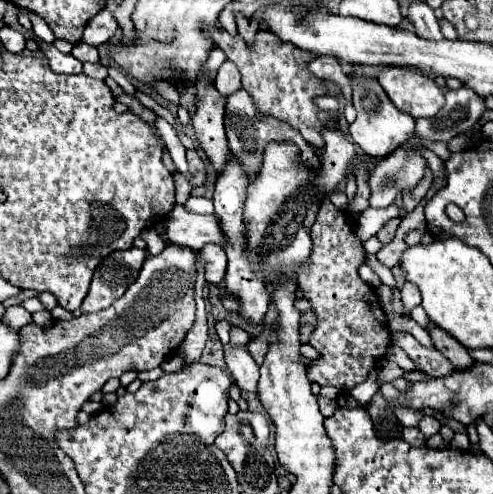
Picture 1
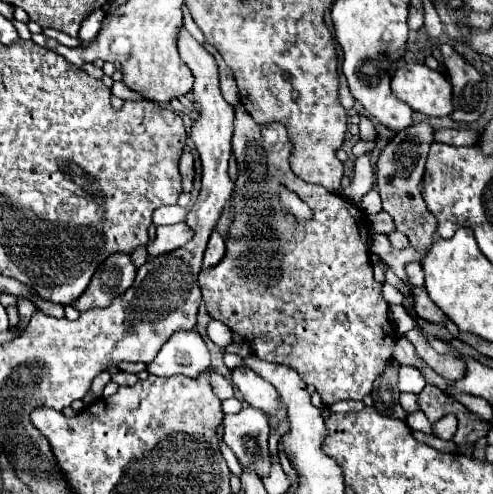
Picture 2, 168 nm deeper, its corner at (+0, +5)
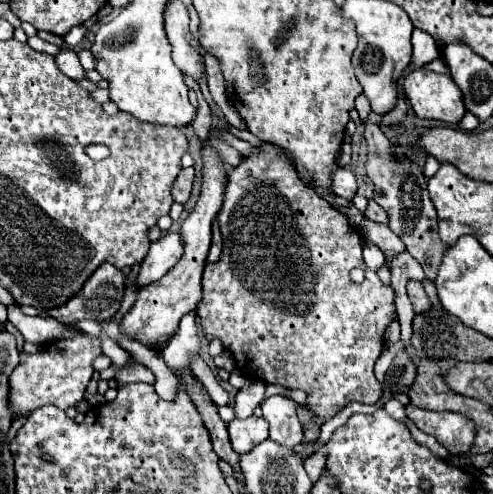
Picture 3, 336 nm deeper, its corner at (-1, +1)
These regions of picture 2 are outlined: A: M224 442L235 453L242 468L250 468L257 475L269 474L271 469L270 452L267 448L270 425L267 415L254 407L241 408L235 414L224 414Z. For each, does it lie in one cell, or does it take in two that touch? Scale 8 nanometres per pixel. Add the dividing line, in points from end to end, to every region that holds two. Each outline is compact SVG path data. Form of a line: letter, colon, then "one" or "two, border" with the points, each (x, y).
A: one

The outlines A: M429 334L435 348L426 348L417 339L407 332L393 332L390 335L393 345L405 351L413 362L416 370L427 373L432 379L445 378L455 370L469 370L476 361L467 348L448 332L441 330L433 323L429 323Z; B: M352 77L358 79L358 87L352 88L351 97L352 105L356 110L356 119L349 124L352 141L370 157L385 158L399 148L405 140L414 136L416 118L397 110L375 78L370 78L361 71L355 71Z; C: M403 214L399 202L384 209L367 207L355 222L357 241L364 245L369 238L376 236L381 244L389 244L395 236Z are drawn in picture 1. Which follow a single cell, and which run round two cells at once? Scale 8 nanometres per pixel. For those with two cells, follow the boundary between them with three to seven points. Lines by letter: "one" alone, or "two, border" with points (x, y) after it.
A: two, border (435, 348), (450, 361), (455, 369)
B: one
C: two, border (400, 217), (395, 216), (389, 219), (375, 235)

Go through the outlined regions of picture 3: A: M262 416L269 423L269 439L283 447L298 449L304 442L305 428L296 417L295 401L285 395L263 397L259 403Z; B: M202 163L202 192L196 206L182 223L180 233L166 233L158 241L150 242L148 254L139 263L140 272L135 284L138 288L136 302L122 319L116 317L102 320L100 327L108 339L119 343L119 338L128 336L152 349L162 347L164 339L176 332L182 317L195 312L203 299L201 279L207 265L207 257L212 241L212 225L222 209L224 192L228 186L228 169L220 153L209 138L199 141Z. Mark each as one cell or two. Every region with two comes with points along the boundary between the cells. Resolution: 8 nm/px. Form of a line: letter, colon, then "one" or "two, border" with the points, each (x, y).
A: one
B: two, border (180, 233), (183, 240), (183, 252), (180, 258), (157, 280), (141, 285), (138, 288)

